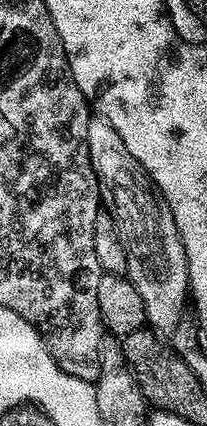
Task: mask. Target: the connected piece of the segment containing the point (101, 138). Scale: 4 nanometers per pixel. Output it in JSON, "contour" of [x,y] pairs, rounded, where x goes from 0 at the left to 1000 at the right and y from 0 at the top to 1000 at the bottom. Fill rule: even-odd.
{"contour":[[[435,282],[420,298],[420,345],[449,408],[469,413],[483,479],[541,514],[546,533],[575,552],[575,570],[614,596],[614,648],[652,683],[671,683],[671,702],[691,702],[715,770],[763,786],[831,786],[855,775],[855,761],[899,742],[903,709],[918,704],[903,608],[884,570],[865,561],[865,542],[845,533],[845,514],[778,455],[744,444],[715,406],[643,371],[633,354],[594,345],[594,326],[575,326],[575,317],[512,284]]]}

